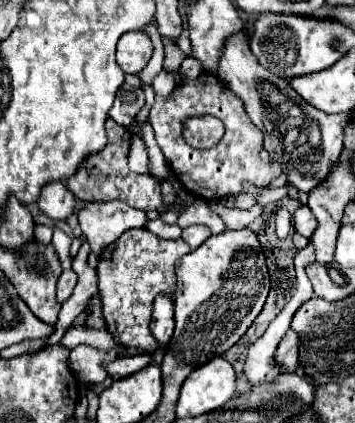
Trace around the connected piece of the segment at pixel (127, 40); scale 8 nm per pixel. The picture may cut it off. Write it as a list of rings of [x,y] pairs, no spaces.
[[[133,30],[119,38],[117,64],[125,74],[139,74],[153,54],[151,38],[145,30]]]

